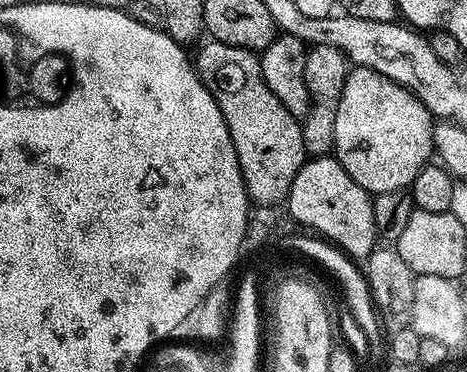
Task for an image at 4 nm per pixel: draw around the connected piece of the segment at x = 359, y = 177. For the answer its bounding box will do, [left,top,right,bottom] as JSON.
[334,66,435,196]

